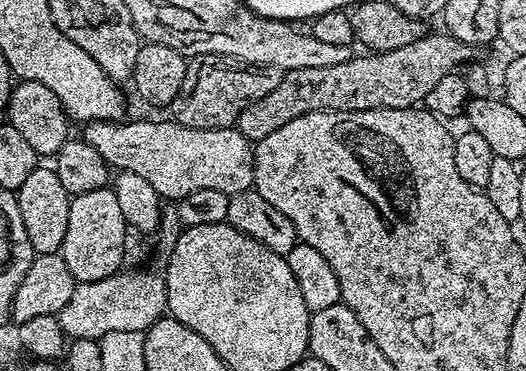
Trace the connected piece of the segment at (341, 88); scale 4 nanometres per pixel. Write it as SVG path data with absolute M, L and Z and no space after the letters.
M445 30L427 31L426 35L416 38L416 42L408 42L408 46L396 46L396 50L387 52L370 52L356 54L348 62L339 62L336 66L309 70L292 70L283 72L280 82L274 89L268 90L264 98L256 98L238 116L237 129L243 141L257 142L268 138L272 130L280 130L280 126L304 118L304 114L313 112L359 112L360 110L380 110L381 108L413 108L425 101L426 95L448 74L458 72L466 61L475 59L475 45L460 42L460 38L451 36Z

